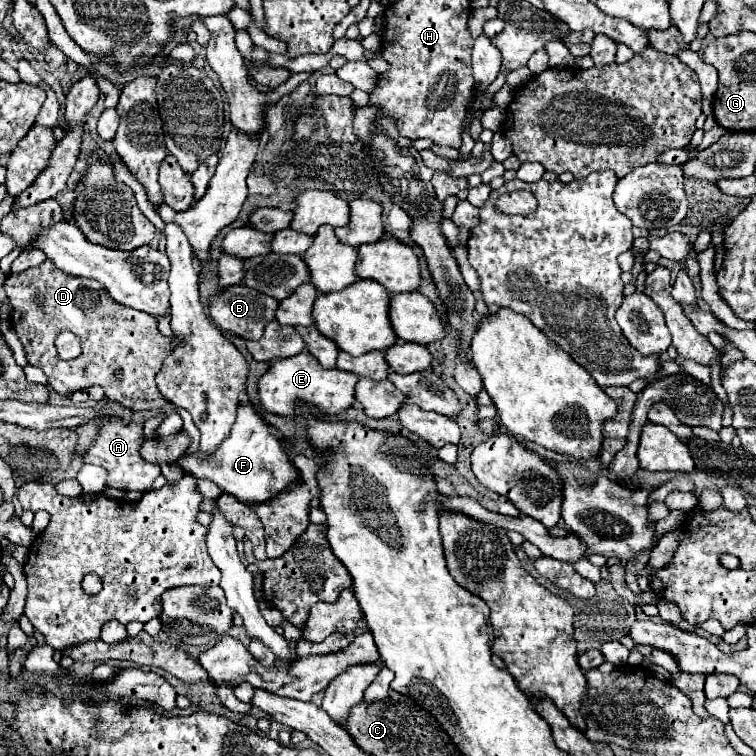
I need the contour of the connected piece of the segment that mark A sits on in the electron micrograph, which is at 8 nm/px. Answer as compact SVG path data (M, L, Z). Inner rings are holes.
M105 417L101 421L101 431L97 439L89 445L89 449L83 455L83 463L99 465L109 471L107 475L107 487L115 487L121 491L149 491L155 477L161 475L161 469L157 463L149 463L139 455L139 449L143 445L143 425L141 423L125 423L121 417Z

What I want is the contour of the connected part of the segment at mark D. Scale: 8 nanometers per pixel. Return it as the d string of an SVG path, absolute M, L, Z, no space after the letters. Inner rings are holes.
M49 259L45 263L41 263L39 267L31 267L23 273L11 273L5 279L5 293L7 293L9 303L13 307L9 323L15 329L19 341L25 347L27 361L45 371L49 385L57 393L65 395L65 393L71 393L71 391L77 391L77 389L101 385L107 399L117 401L123 407L133 409L133 411L145 411L145 409L161 411L169 405L169 401L163 399L163 395L159 395L159 391L155 387L155 375L157 375L163 359L171 353L169 351L171 339L167 339L159 333L157 321L151 319L151 315L115 303L115 299L111 299L107 295L105 287L99 281L93 281L93 279L87 279L87 277L67 275L67 273L59 271ZM63 329L69 329L69 331L73 331L75 335L81 337L83 353L77 359L61 361L55 355L53 341L55 341L55 335Z

